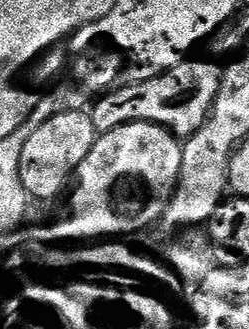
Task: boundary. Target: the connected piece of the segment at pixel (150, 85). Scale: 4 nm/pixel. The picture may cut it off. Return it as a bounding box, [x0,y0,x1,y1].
[90,59,223,139]

